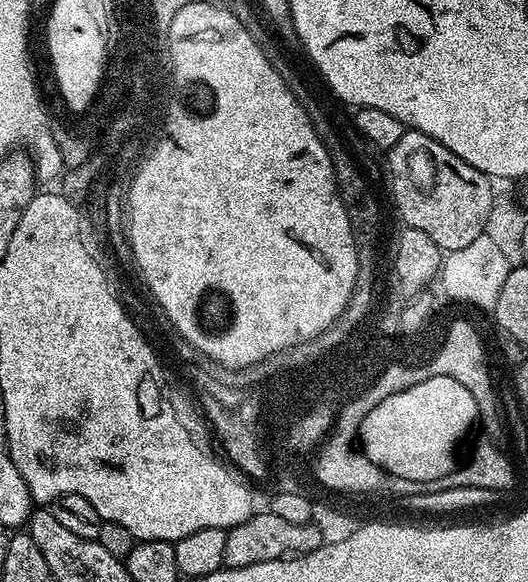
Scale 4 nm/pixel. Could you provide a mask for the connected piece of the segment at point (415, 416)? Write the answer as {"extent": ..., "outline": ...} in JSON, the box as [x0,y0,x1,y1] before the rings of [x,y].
{"extent":[360,375,478,483],"outline":[[[446,375],[429,376],[422,382],[414,383],[408,391],[398,391],[388,398],[382,399],[366,419],[362,419],[360,446],[370,455],[374,464],[383,466],[390,475],[402,475],[417,483],[440,483],[448,472],[455,470],[456,448],[460,440],[468,433],[468,428],[477,424],[478,414],[474,395],[458,383],[458,379],[450,379]]]}

